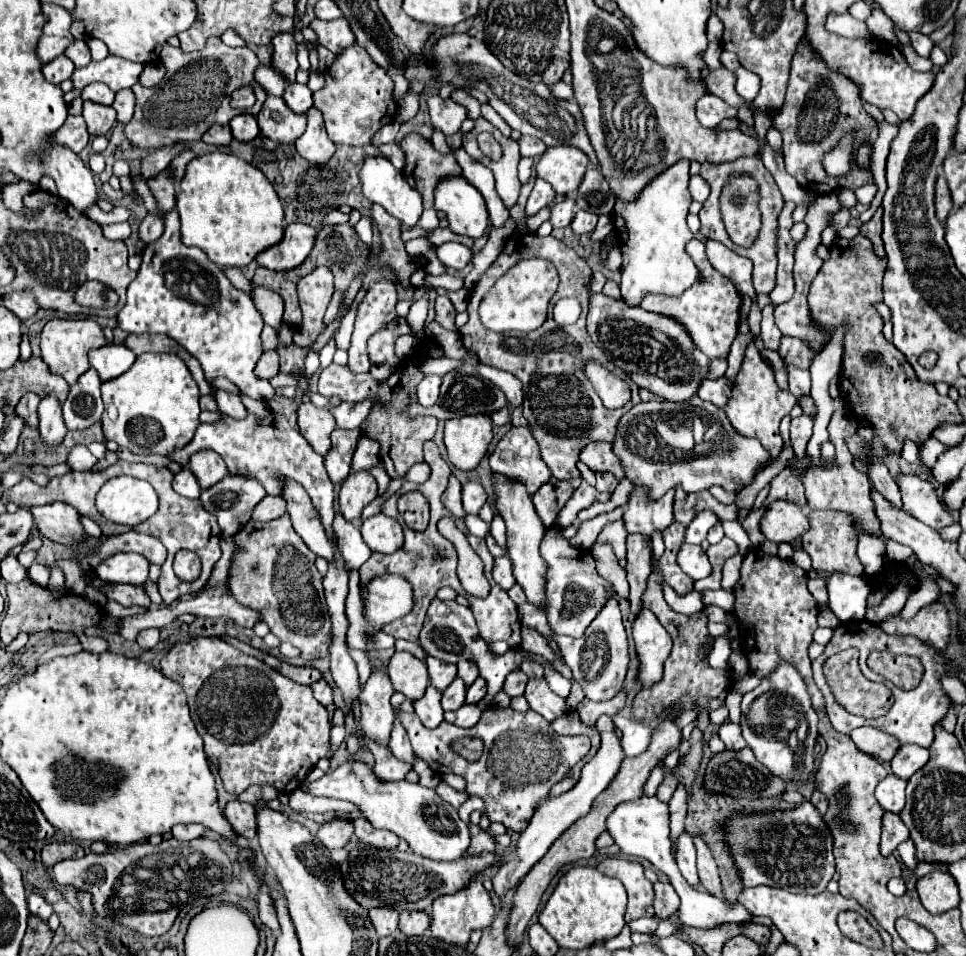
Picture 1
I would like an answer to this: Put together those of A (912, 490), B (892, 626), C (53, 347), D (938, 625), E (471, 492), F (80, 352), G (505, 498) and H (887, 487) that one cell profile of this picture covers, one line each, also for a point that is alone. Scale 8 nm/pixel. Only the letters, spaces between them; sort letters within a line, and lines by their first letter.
A
B D
C F
E
G
H

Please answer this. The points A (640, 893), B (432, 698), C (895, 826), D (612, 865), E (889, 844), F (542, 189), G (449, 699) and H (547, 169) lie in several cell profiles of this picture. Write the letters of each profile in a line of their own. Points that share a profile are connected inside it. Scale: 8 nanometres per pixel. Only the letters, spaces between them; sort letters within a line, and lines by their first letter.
A D
B
C E
F
G
H

